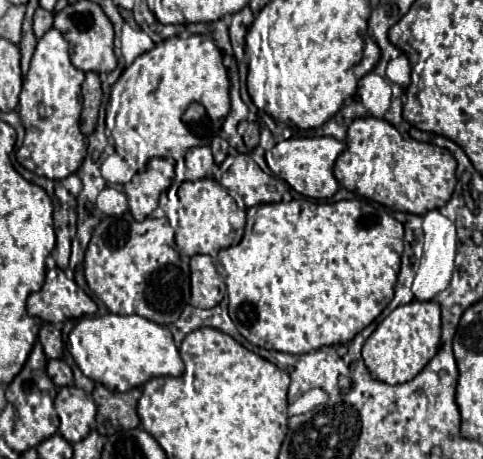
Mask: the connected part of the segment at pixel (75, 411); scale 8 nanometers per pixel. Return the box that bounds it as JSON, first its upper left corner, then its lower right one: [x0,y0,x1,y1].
[54,386,96,442]

